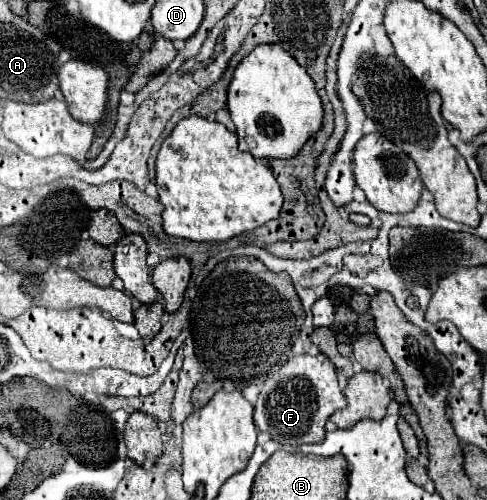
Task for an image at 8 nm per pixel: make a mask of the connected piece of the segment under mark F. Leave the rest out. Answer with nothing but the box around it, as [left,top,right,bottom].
[255,355,347,445]

